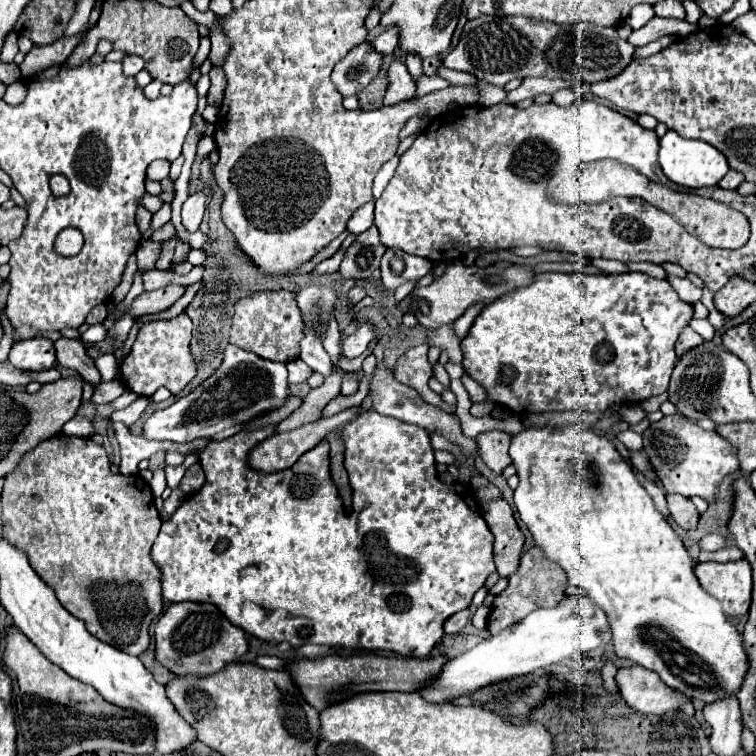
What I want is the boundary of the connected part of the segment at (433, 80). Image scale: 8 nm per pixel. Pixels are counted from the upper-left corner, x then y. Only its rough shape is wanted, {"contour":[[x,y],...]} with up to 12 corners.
{"contour":[[423,76],[417,94],[429,94],[450,83],[441,76]]}

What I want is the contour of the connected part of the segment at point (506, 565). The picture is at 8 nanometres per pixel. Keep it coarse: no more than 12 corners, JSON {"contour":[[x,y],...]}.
{"contour":[[505,500],[481,504],[499,576],[517,570],[523,534]]}

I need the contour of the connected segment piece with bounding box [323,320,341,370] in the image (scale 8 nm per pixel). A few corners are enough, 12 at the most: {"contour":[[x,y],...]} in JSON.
{"contour":[[335,320],[329,322],[325,334],[325,350],[333,366],[339,370],[341,348],[339,328]]}

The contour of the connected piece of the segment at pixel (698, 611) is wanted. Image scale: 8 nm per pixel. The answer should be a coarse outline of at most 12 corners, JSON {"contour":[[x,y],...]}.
{"contour":[[527,428],[521,520],[619,658],[703,704],[743,634],[607,438]]}

